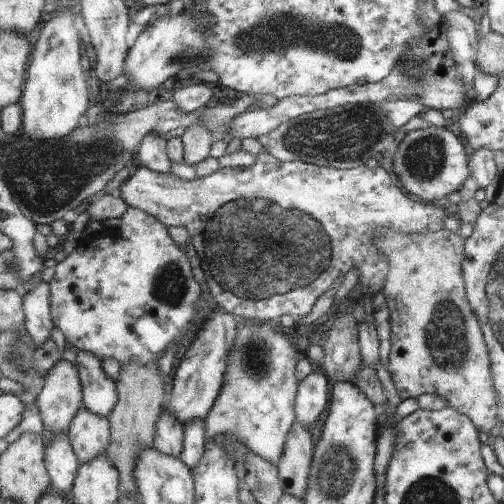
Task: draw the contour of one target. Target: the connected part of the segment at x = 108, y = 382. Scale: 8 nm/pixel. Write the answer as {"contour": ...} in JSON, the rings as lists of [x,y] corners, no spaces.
{"contour":[[[78,352],[77,367],[85,388],[85,406],[109,418],[117,408],[120,397],[117,380],[112,380],[106,374],[103,361],[92,352]]]}

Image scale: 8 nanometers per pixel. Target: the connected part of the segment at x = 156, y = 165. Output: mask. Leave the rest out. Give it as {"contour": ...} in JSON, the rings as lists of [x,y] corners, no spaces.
{"contour":[[[154,132],[146,136],[139,148],[139,165],[148,167],[160,174],[173,174],[174,161],[169,153],[169,141],[163,135]]]}

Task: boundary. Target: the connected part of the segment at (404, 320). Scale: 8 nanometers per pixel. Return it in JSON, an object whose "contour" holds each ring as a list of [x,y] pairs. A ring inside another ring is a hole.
{"contour":[[[376,228],[374,230],[374,236],[372,236],[372,244],[374,248],[386,256],[386,260],[390,264],[389,276],[386,278],[386,282],[383,288],[383,294],[385,296],[385,304],[390,309],[391,320],[391,351],[389,355],[389,362],[386,366],[388,372],[390,372],[390,378],[394,382],[394,387],[397,390],[398,396],[404,399],[417,398],[420,394],[436,394],[444,398],[446,405],[460,411],[460,414],[464,414],[472,420],[474,426],[478,429],[478,432],[490,433],[490,430],[494,426],[500,426],[501,421],[498,418],[498,402],[496,402],[496,390],[494,390],[494,384],[492,384],[492,372],[490,372],[490,356],[488,356],[488,348],[486,348],[486,342],[484,342],[484,336],[482,334],[480,324],[476,320],[476,316],[471,309],[468,302],[464,284],[464,278],[462,278],[462,259],[464,258],[464,249],[466,239],[460,236],[459,232],[452,232],[446,229],[439,230],[438,232],[419,232],[416,234],[410,234],[404,232],[396,232],[394,228]]]}

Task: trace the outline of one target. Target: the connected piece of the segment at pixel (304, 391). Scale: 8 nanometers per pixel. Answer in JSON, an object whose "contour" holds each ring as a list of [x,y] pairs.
{"contour":[[[312,371],[309,375],[301,377],[296,395],[294,414],[304,428],[310,428],[316,418],[328,403],[329,384],[331,383],[326,373]]]}

